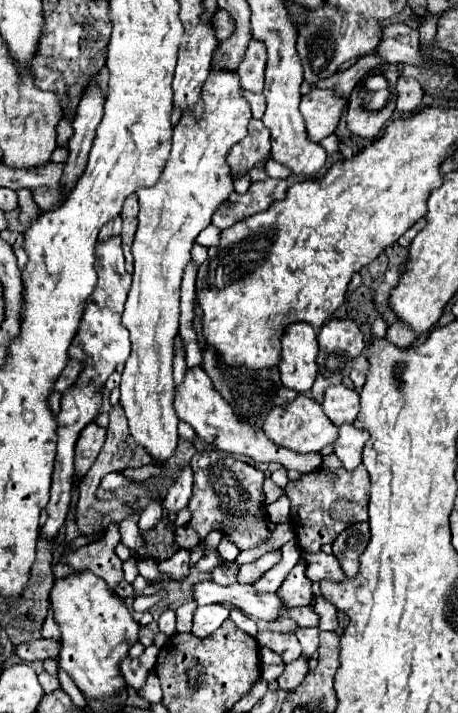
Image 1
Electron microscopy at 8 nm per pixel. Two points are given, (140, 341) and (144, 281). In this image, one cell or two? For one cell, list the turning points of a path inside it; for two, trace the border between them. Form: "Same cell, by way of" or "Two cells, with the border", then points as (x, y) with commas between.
Same cell, by way of (153, 314)

